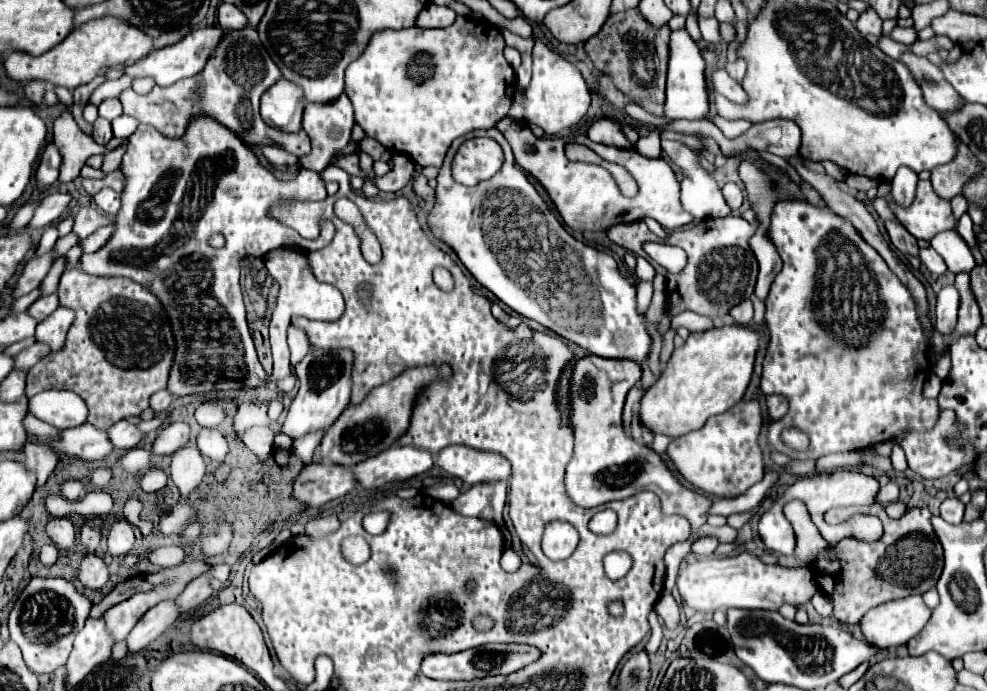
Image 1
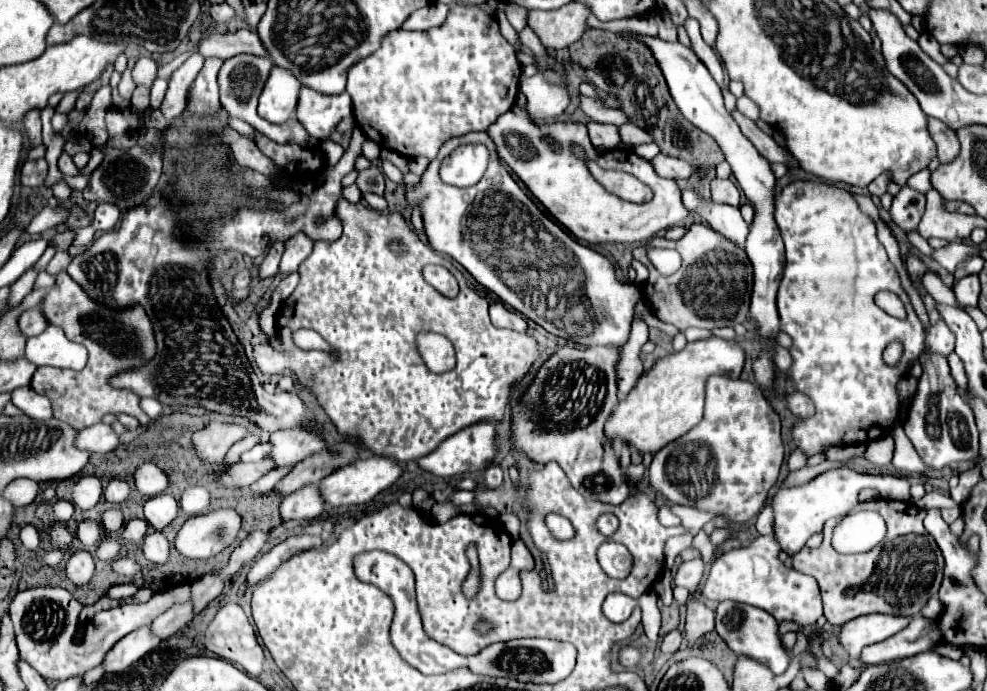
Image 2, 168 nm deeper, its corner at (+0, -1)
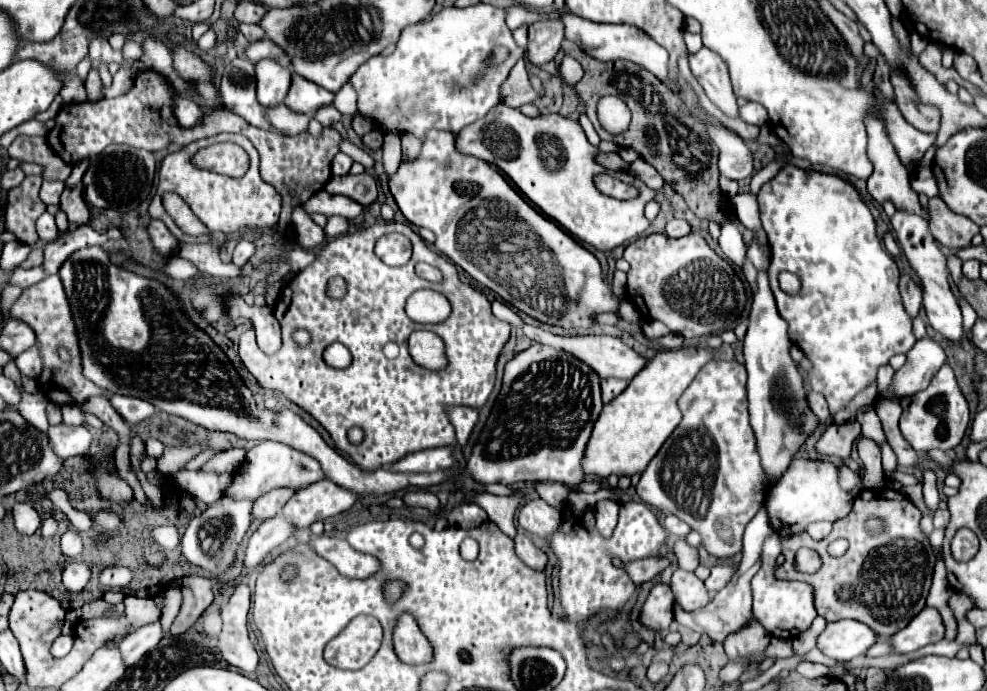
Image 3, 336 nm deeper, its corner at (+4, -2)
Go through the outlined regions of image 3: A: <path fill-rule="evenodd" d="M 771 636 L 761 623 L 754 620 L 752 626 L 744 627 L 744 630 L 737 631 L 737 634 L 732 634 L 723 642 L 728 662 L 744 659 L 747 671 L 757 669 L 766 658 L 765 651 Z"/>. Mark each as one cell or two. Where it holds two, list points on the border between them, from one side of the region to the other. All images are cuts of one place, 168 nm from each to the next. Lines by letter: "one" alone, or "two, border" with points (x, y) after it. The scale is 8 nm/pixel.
A: one

